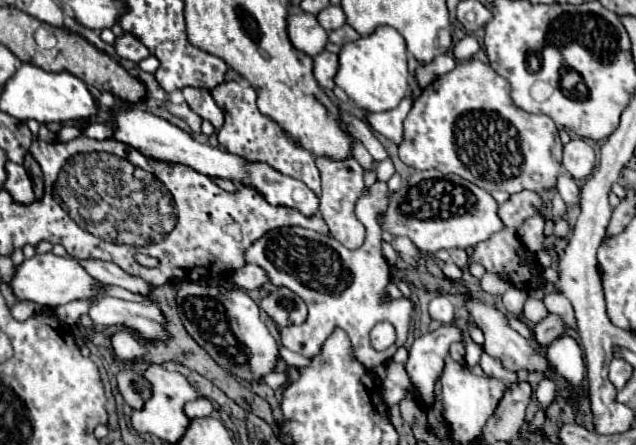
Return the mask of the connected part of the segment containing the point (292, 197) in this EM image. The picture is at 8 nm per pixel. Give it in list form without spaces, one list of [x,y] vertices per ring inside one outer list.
[[[134,108],[132,110],[114,110],[112,112],[112,124],[116,126],[116,140],[136,148],[138,152],[142,152],[148,158],[186,164],[186,166],[192,166],[194,170],[198,170],[206,176],[228,178],[234,184],[246,182],[246,184],[254,186],[274,206],[290,206],[290,208],[300,210],[306,216],[318,214],[318,196],[304,182],[298,182],[296,178],[278,174],[274,168],[270,168],[262,162],[260,164],[248,162],[246,158],[230,154],[226,150],[212,148],[208,142],[198,142],[190,134],[186,134],[184,130],[176,128],[174,124],[170,124],[170,122],[166,122],[154,114],[148,114],[144,110],[134,110]]]

